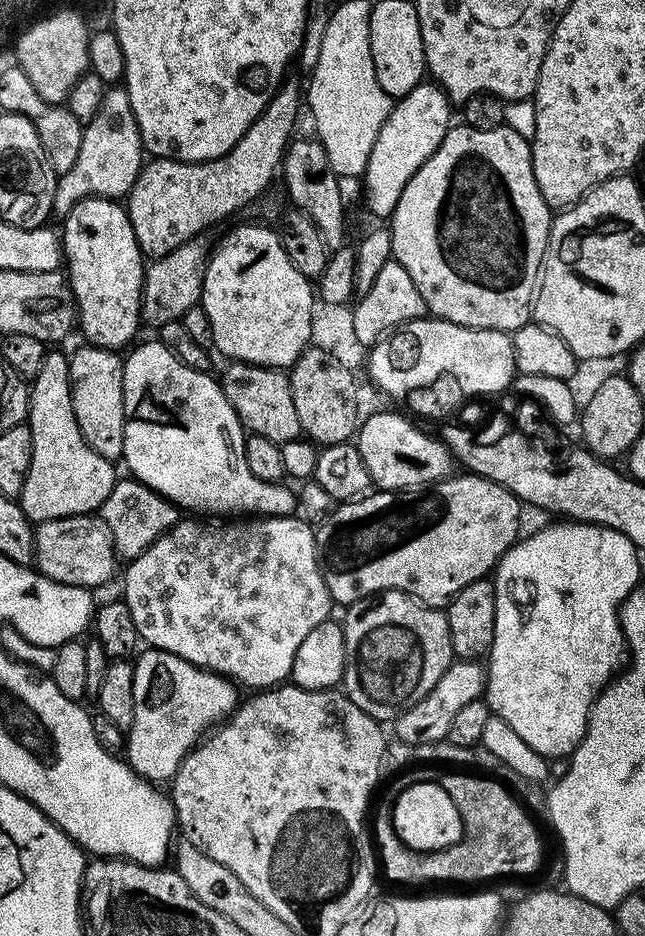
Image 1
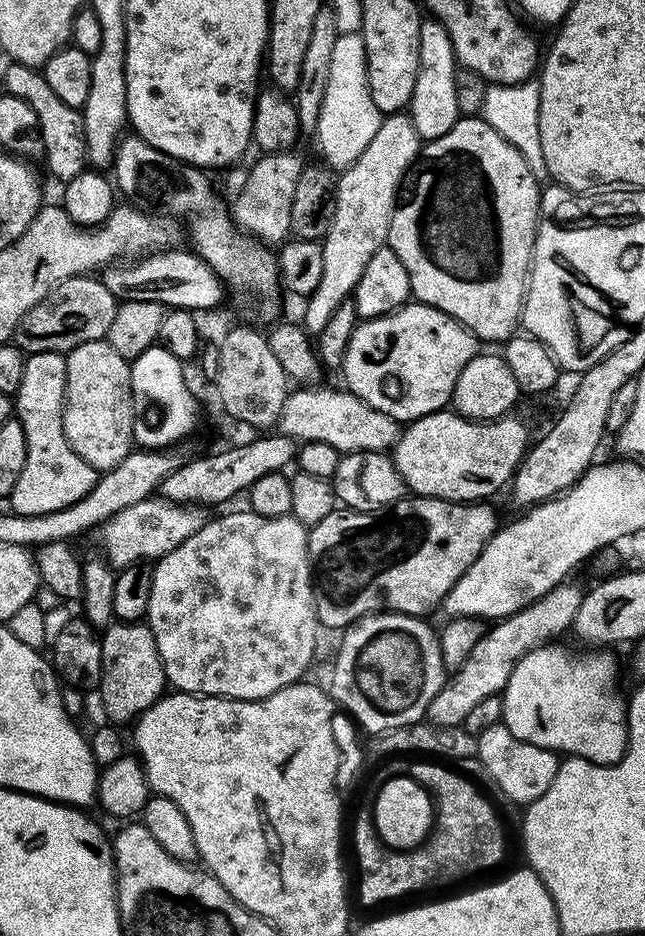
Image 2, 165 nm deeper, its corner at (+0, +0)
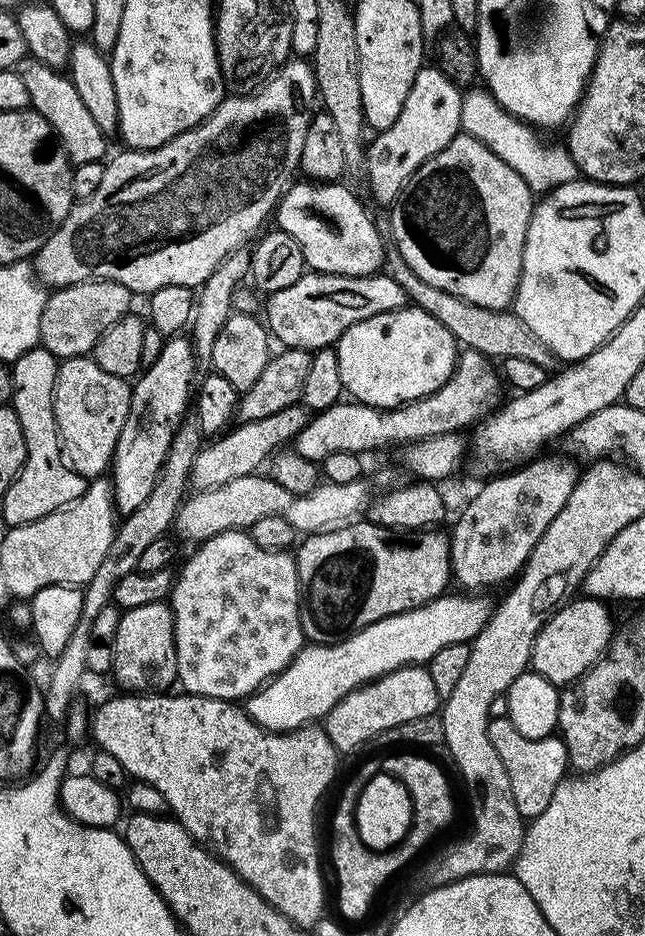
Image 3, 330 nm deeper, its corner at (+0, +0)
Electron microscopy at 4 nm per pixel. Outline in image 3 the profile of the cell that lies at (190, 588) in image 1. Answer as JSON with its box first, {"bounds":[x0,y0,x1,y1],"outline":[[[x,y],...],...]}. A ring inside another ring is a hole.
{"bounds":[170,530,305,702],"outline":[[[237,530],[223,532],[214,538],[203,541],[200,548],[184,565],[180,572],[175,573],[172,591],[170,593],[170,607],[174,618],[174,646],[176,647],[176,678],[185,693],[193,696],[205,696],[215,700],[230,700],[233,702],[243,701],[260,691],[272,677],[277,676],[293,658],[305,647],[304,631],[300,625],[300,579],[296,573],[296,561],[287,551],[267,552],[258,546],[258,542],[252,540],[247,531]]]}

